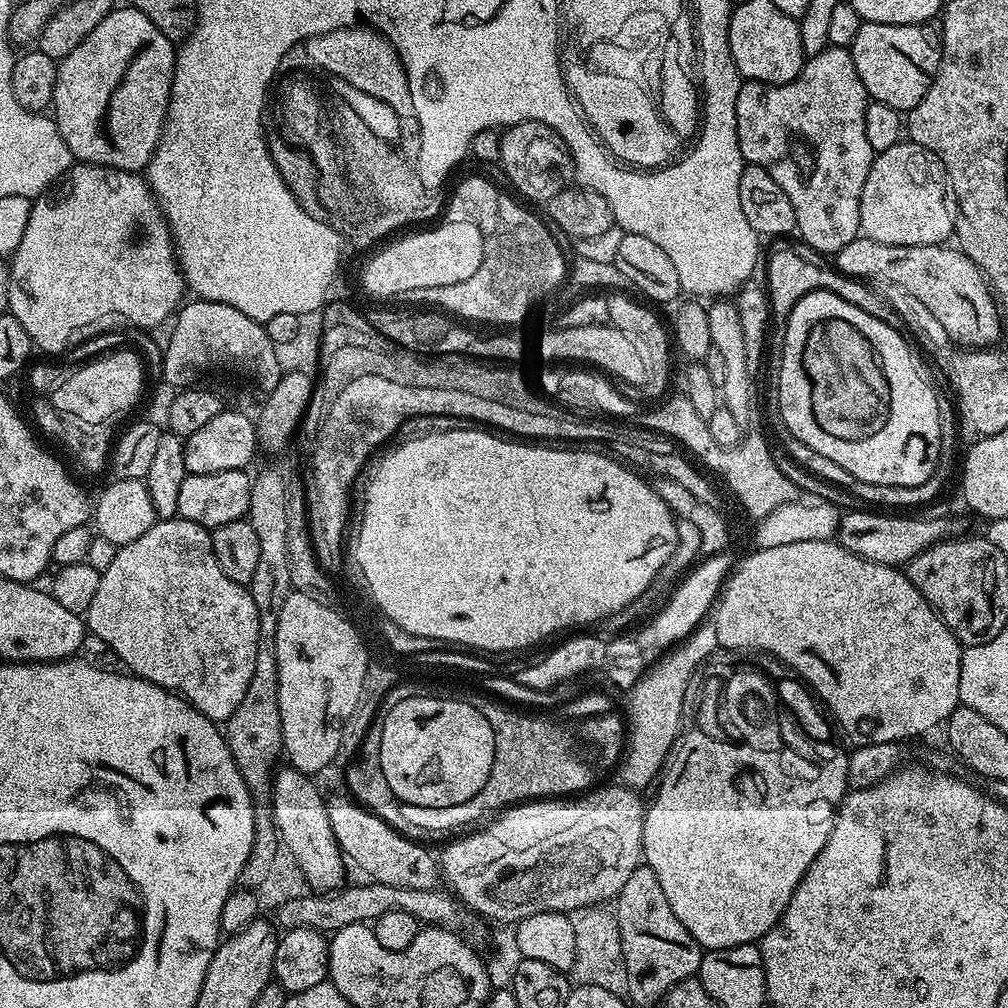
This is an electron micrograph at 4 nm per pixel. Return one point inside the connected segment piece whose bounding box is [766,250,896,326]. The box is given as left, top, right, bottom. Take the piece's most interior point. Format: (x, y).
(789, 272)

